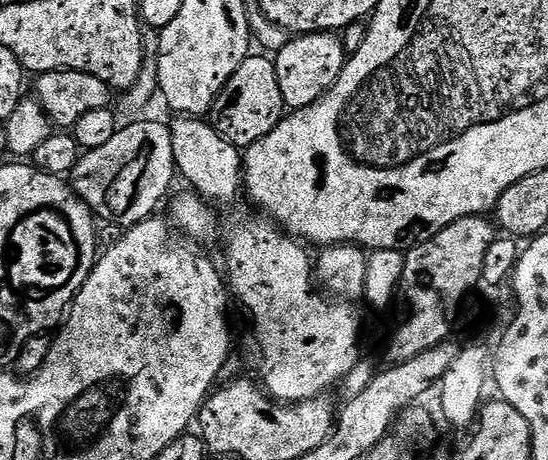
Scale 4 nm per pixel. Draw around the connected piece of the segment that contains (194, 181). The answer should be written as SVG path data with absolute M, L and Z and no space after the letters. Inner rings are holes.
M177 117L171 123L174 161L180 178L190 183L200 198L217 203L229 203L243 191L243 155L233 143L228 143L213 126L201 117Z

